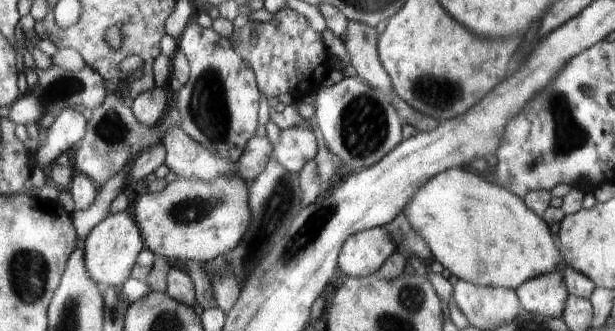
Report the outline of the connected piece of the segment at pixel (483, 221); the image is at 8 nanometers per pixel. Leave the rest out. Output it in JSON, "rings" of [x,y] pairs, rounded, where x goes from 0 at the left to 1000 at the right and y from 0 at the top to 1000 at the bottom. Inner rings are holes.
{"rings":[[[756,505],[724,514],[724,526],[711,526],[685,586],[678,586],[660,622],[659,650],[675,701],[685,707],[688,731],[698,743],[704,779],[717,792],[727,831],[784,867],[821,867],[839,876],[865,840],[885,834],[886,825],[902,825],[906,813],[917,822],[924,888],[945,900],[961,900],[967,882],[967,855],[950,828],[925,807],[906,743],[899,737],[896,701],[889,677],[876,659],[872,637],[863,640],[847,595],[831,586],[811,556],[792,556],[782,532],[756,514]]]}

